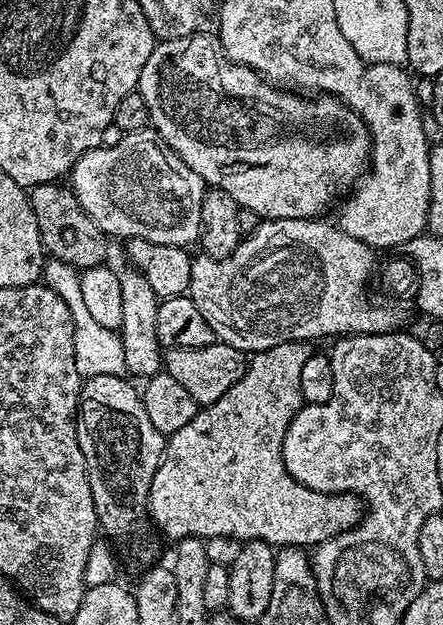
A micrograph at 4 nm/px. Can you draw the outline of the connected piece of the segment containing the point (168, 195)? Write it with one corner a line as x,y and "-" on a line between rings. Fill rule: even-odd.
154,130
128,132
118,137
116,144
108,143
81,154
81,158
71,167
69,187
75,193
77,202
108,238
127,236
131,240
148,240
154,244
194,245
199,239
201,222
201,202
205,185
203,180
181,162
181,158
170,146
159,139

